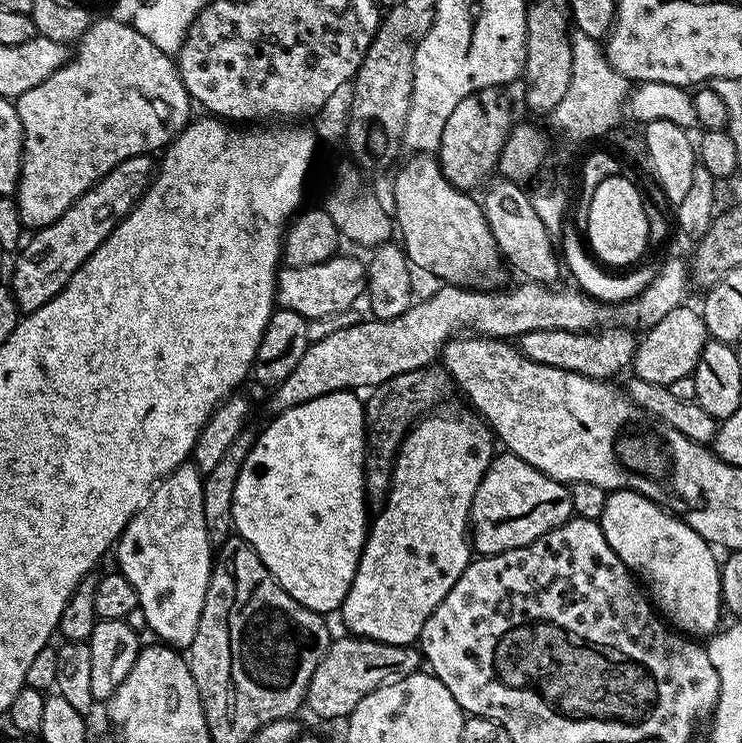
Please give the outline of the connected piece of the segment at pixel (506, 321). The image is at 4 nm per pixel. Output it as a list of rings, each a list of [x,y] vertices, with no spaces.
[[[520,282],[517,288],[504,292],[505,290],[475,290],[458,288],[455,284],[444,284],[437,292],[430,293],[421,304],[420,301],[413,303],[412,307],[406,310],[401,317],[394,318],[392,321],[365,318],[366,320],[361,324],[352,324],[349,328],[336,328],[333,332],[326,333],[321,340],[313,339],[309,343],[306,354],[302,354],[298,366],[294,366],[290,378],[286,378],[286,382],[277,384],[269,395],[273,395],[268,400],[269,413],[285,412],[302,402],[322,398],[331,392],[361,390],[360,388],[371,390],[403,372],[435,365],[438,357],[444,351],[445,344],[457,334],[486,336],[508,342],[534,330],[591,332],[599,329],[604,322],[600,320],[608,316],[609,305],[593,299],[575,287],[572,287],[573,289],[560,287],[551,284]]]

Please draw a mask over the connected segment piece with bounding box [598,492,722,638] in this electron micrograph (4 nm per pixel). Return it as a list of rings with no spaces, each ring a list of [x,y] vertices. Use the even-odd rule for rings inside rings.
[[[636,492],[608,493],[606,510],[602,510],[598,523],[614,554],[622,558],[673,629],[692,638],[708,638],[721,627],[721,561],[718,556],[716,560],[713,545],[690,525]]]

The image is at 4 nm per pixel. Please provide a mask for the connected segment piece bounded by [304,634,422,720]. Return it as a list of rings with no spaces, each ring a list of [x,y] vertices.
[[[351,634],[343,635],[337,640],[335,637],[329,643],[322,662],[318,662],[318,670],[314,670],[314,678],[310,678],[308,689],[304,691],[306,708],[324,720],[336,720],[339,716],[341,718],[351,716],[352,711],[358,706],[358,702],[362,702],[362,698],[366,698],[366,694],[370,694],[375,688],[381,688],[389,680],[398,680],[402,676],[419,672],[422,668],[422,653],[419,647],[411,644],[387,644],[377,640],[365,640],[362,636]]]

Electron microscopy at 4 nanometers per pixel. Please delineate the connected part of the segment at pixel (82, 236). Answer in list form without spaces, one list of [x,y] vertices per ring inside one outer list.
[[[151,155],[126,158],[126,162],[118,162],[118,166],[110,170],[110,174],[106,174],[94,186],[90,186],[90,190],[86,190],[86,194],[82,194],[73,202],[57,220],[50,222],[50,226],[35,229],[27,237],[28,245],[26,245],[26,240],[23,247],[19,249],[20,257],[17,258],[16,265],[12,268],[12,281],[10,281],[12,293],[21,313],[27,314],[46,306],[50,298],[54,298],[64,289],[66,282],[70,282],[70,278],[79,270],[82,262],[86,262],[86,258],[90,258],[90,254],[98,250],[98,246],[119,226],[124,216],[130,214],[136,201],[142,199],[144,192],[152,183],[153,175],[154,160]]]

